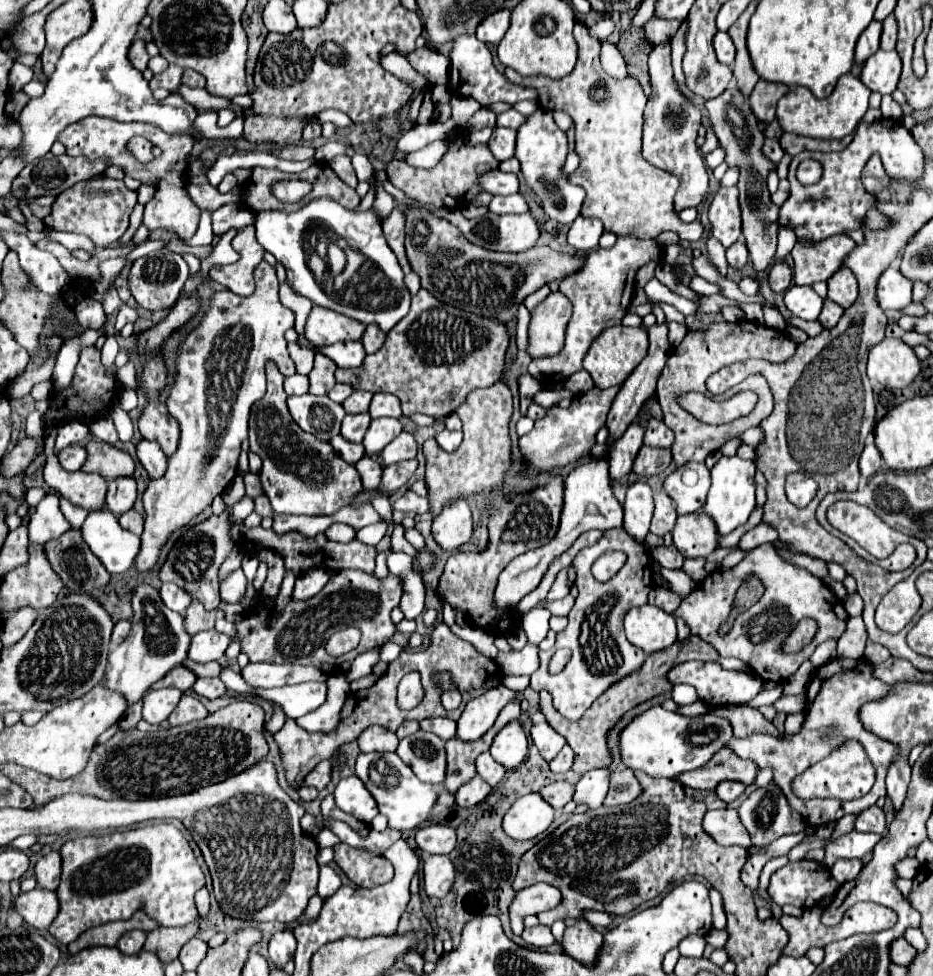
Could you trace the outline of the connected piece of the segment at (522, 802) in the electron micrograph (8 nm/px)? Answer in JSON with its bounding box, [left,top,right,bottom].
[503,794,555,840]

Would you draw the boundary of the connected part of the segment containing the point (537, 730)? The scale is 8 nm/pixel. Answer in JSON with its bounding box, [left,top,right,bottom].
[531,722,565,762]

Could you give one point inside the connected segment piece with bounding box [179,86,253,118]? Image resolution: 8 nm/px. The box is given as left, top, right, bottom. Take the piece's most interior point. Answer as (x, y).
(200, 98)

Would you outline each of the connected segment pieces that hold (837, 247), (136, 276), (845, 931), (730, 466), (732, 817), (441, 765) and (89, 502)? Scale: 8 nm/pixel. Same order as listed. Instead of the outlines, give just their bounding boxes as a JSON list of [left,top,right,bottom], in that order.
[[791,234,853,284],[129,248,189,310],[779,908,851,956],[703,456,755,536],[703,810,751,848],[397,730,445,784],[45,426,107,512]]

